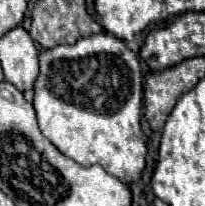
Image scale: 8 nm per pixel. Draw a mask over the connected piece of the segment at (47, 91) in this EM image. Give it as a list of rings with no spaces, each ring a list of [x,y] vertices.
[[[98,33],[78,39],[74,45],[56,45],[40,53],[40,75],[34,85],[38,125],[56,149],[76,163],[84,167],[98,163],[126,185],[136,183],[146,159],[140,107],[140,59],[122,39]]]

